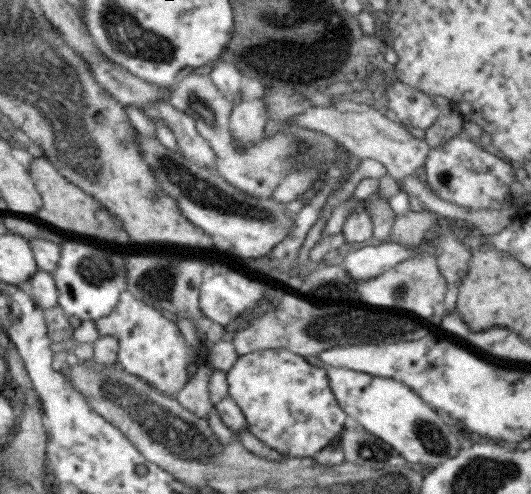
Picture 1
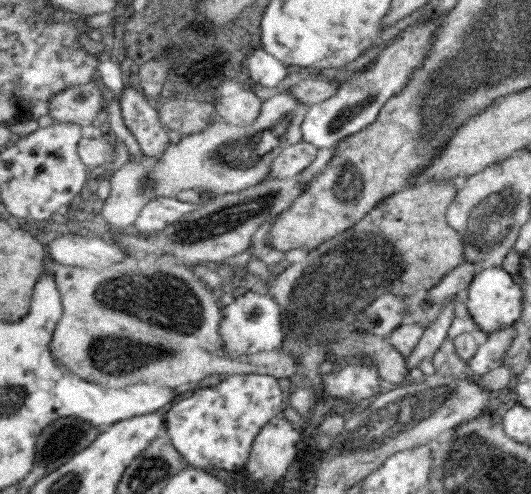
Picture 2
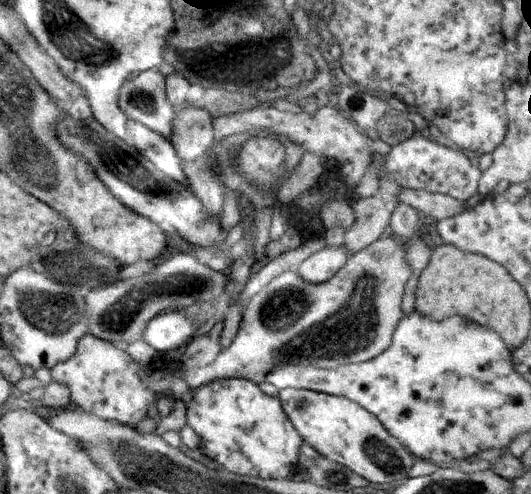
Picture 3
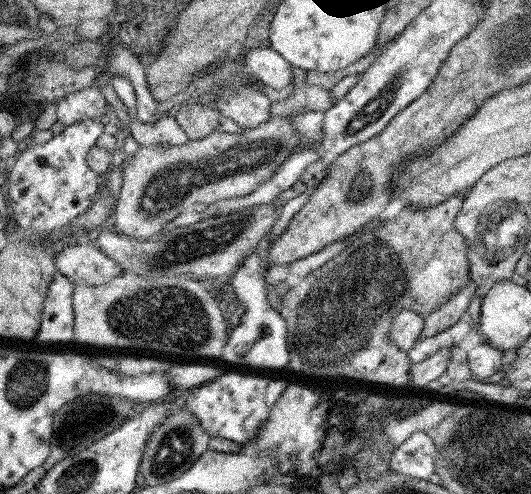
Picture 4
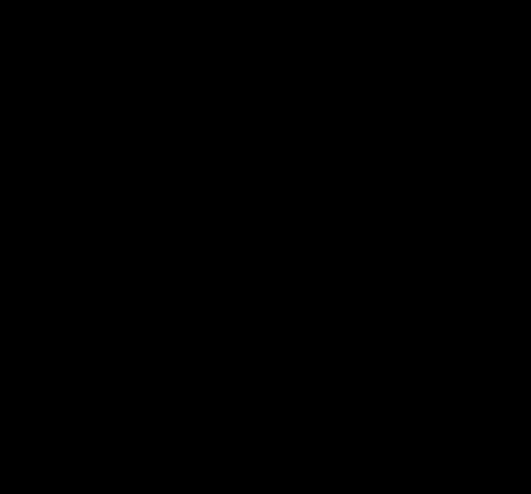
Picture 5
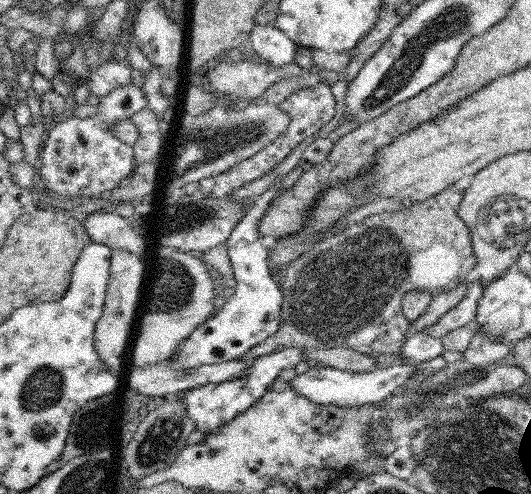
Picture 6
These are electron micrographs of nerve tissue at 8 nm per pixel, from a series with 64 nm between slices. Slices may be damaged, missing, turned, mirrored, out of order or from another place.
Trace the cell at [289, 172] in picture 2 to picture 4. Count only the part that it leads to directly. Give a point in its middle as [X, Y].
[287, 176]

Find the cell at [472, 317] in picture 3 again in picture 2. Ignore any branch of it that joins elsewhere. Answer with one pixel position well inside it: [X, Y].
[0, 285]

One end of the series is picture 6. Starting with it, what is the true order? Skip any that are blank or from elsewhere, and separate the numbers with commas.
6, 4, 2, 1, 3

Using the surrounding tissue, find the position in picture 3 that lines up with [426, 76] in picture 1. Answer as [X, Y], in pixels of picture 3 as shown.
[376, 71]

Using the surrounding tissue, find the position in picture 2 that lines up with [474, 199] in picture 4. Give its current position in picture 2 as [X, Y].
[461, 197]

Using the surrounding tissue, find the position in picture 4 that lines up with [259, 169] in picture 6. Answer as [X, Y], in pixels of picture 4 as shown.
[258, 191]

